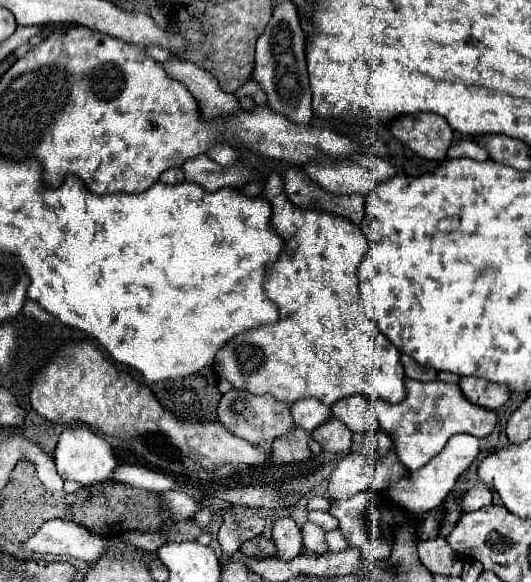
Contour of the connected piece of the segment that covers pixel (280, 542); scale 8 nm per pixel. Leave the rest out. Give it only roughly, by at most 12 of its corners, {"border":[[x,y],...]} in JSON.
{"border":[[292,518],[272,528],[276,558],[292,560],[302,550],[300,528]]}

